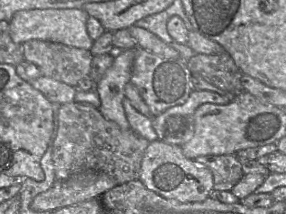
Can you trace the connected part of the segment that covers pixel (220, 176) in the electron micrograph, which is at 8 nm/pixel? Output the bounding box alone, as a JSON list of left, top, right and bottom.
[194,154,244,191]

